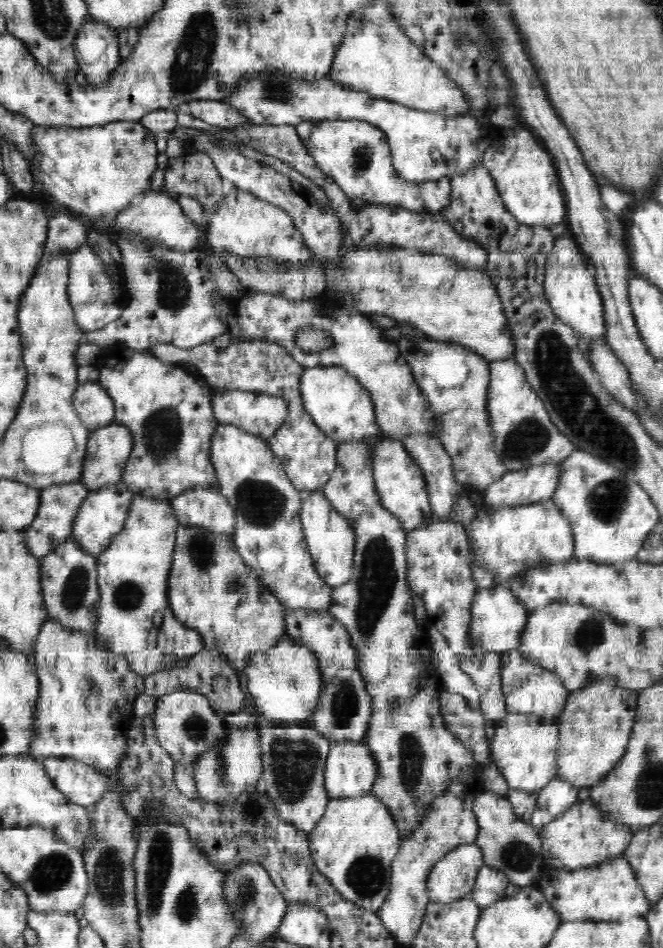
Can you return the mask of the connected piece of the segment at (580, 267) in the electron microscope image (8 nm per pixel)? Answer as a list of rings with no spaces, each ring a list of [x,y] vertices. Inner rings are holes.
[[[569,233],[556,238],[545,265],[543,282],[545,298],[553,313],[562,322],[569,324],[581,338],[606,342],[607,324],[604,323],[604,302],[596,286],[595,269],[587,261]]]

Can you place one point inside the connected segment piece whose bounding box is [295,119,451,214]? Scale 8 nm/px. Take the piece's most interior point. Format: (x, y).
(355, 153)

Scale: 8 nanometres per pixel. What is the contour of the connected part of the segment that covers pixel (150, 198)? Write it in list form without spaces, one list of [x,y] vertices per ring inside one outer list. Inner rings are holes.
[[[144,192],[140,204],[132,204],[119,212],[116,218],[115,233],[128,234],[140,239],[151,240],[155,244],[164,244],[172,251],[188,252],[195,250],[204,240],[202,235],[205,228],[201,228],[184,215],[184,211],[173,198],[166,192]]]

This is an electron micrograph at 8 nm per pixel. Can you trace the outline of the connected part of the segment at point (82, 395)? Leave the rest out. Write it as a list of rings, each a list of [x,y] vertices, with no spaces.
[[[98,382],[79,385],[72,406],[84,427],[93,431],[115,420],[115,406],[108,391]]]

